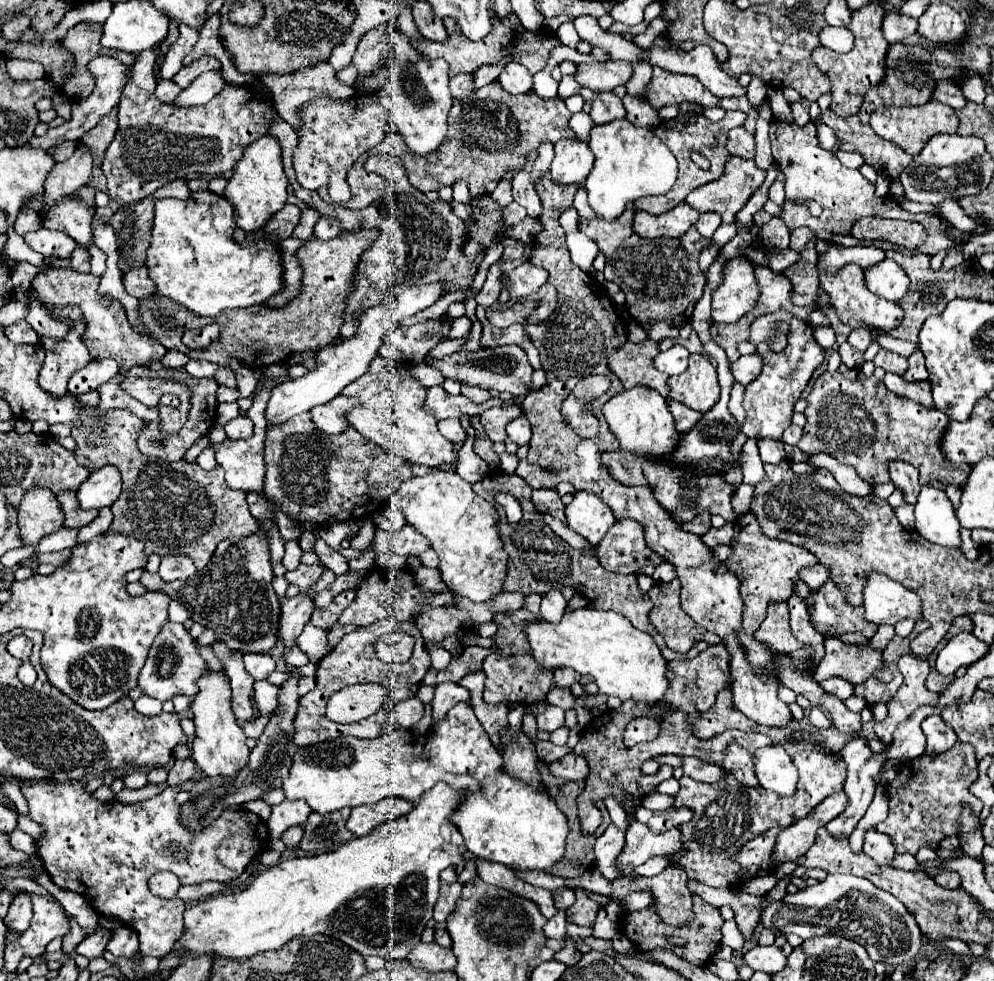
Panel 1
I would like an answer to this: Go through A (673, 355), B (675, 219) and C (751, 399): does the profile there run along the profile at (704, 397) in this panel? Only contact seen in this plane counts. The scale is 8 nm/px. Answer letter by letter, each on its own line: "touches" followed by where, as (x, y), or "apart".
A: touches (682, 371)
B: apart
C: apart

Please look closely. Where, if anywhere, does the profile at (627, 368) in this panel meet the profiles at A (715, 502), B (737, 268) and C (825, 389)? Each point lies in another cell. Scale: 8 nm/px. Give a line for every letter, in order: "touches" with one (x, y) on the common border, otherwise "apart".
A: touches (648, 388)
B: apart
C: apart

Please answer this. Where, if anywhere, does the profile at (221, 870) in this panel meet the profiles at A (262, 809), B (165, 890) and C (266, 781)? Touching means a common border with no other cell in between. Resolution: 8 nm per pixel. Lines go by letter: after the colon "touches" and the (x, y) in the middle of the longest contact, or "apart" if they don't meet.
A: touches (252, 813)
B: touches (156, 895)
C: touches (198, 829)

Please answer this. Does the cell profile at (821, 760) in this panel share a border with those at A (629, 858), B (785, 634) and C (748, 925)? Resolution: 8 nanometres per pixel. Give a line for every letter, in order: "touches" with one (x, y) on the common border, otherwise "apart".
A: touches (680, 838)
B: apart
C: touches (712, 886)

